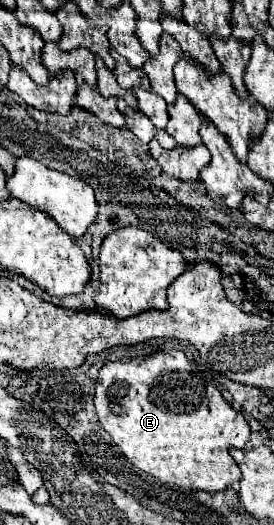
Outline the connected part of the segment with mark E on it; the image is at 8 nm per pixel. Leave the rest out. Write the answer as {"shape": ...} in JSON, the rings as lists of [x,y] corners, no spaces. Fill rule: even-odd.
{"shape":[[[135,345],[127,359],[111,361],[101,367],[95,385],[95,413],[103,429],[119,445],[123,455],[141,471],[183,489],[225,491],[241,479],[241,469],[233,461],[229,447],[245,447],[249,441],[249,425],[211,383],[201,383],[185,353],[147,351],[147,345]]]}

